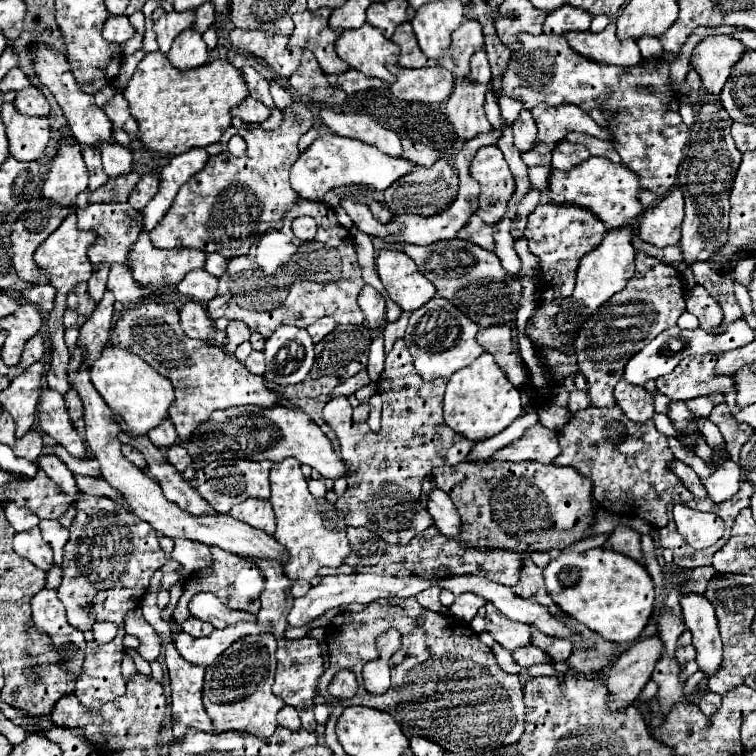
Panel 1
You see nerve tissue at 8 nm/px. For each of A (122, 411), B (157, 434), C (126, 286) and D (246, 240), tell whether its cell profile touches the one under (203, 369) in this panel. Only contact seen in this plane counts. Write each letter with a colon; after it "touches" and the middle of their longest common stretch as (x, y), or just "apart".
A: touches (154, 370)
B: touches (173, 425)
C: touches (134, 307)
D: apart

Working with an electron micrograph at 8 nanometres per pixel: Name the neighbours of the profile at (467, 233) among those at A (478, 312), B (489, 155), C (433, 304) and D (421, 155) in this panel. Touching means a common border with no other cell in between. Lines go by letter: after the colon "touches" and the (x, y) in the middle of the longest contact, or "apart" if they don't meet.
A: touches (475, 244)
B: touches (483, 220)
C: apart
D: apart

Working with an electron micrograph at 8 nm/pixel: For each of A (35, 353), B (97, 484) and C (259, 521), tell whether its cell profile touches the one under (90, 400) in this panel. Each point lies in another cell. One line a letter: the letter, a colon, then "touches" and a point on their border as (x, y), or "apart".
A: apart
B: touches (115, 489)
C: touches (250, 525)

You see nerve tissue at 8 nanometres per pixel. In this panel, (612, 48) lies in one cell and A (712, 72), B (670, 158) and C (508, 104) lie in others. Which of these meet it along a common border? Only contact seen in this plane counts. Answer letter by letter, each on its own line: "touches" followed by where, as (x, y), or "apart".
A: apart
B: touches (595, 60)
C: apart

